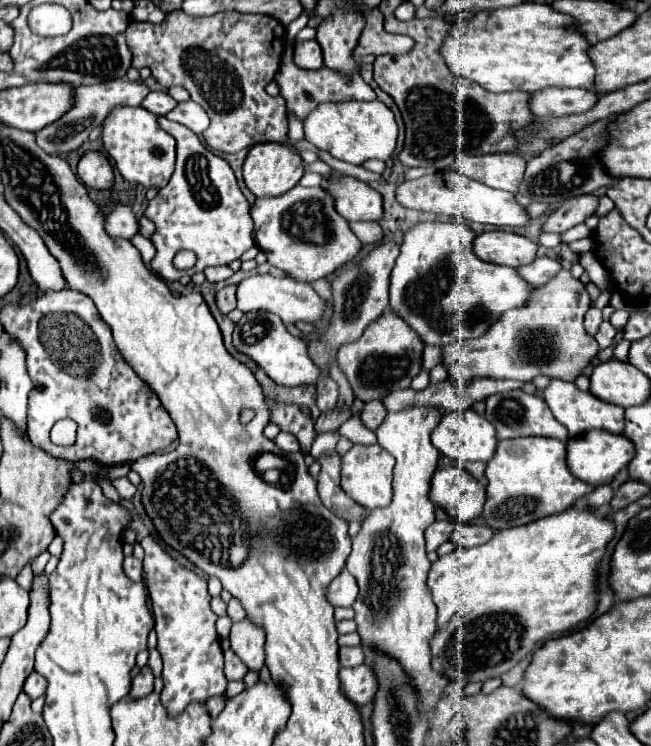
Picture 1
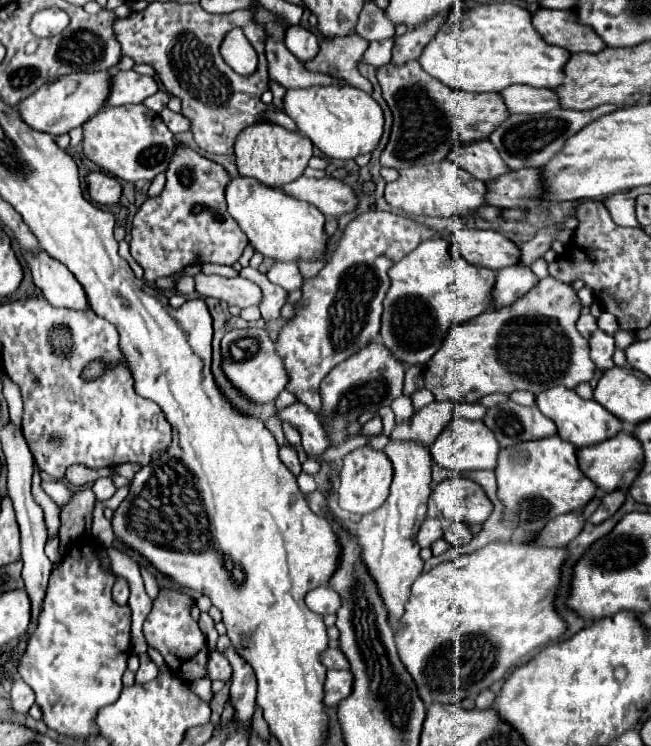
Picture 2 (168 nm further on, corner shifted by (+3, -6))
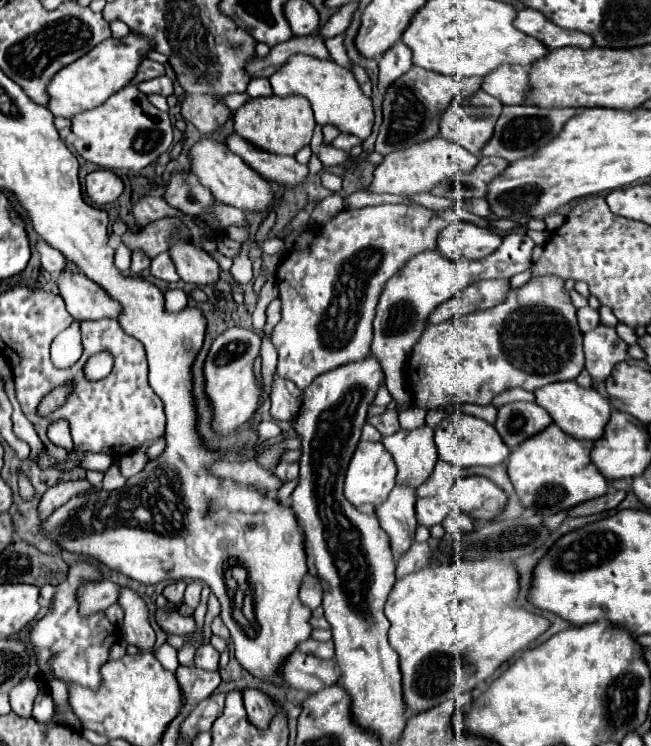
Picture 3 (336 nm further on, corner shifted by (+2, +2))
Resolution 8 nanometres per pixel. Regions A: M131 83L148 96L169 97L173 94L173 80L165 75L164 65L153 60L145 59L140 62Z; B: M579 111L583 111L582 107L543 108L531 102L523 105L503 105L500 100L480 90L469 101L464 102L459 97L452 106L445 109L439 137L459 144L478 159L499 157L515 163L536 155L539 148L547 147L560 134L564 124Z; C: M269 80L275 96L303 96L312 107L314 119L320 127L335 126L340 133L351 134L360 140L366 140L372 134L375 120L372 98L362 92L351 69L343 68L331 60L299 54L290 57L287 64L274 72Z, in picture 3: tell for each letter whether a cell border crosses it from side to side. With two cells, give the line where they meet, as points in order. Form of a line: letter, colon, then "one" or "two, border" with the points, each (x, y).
A: two, border (165, 75), (146, 79), (137, 85)
B: two, border (503, 105), (495, 121), (491, 138), (483, 147), (483, 156)
C: one

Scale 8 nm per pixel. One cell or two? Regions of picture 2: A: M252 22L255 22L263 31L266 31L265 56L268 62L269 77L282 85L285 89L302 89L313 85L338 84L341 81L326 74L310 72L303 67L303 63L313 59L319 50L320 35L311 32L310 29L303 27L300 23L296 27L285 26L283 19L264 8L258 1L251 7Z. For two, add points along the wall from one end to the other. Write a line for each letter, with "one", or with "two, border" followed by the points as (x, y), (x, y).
A: two, border (285, 26), (284, 44), (302, 63)

